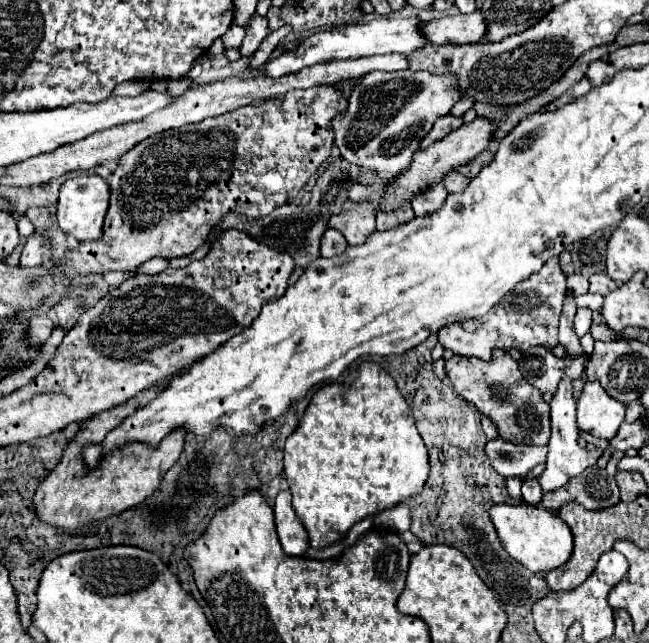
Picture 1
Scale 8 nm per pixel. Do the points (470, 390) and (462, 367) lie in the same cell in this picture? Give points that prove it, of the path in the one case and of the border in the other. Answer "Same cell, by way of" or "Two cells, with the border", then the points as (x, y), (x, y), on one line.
Same cell, by way of (467, 379)

